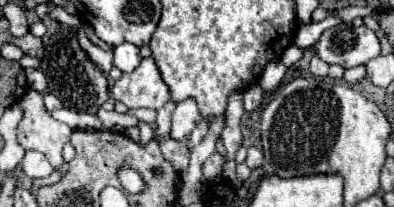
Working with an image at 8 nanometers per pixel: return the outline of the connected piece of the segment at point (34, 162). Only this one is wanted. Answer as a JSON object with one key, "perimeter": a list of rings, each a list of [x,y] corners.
{"perimeter":[[[34,150],[26,152],[26,156],[24,156],[24,160],[22,160],[22,170],[24,170],[32,180],[48,178],[48,176],[54,172],[54,168],[52,168],[52,164],[46,160],[46,156],[40,154],[40,152],[34,152]]]}

